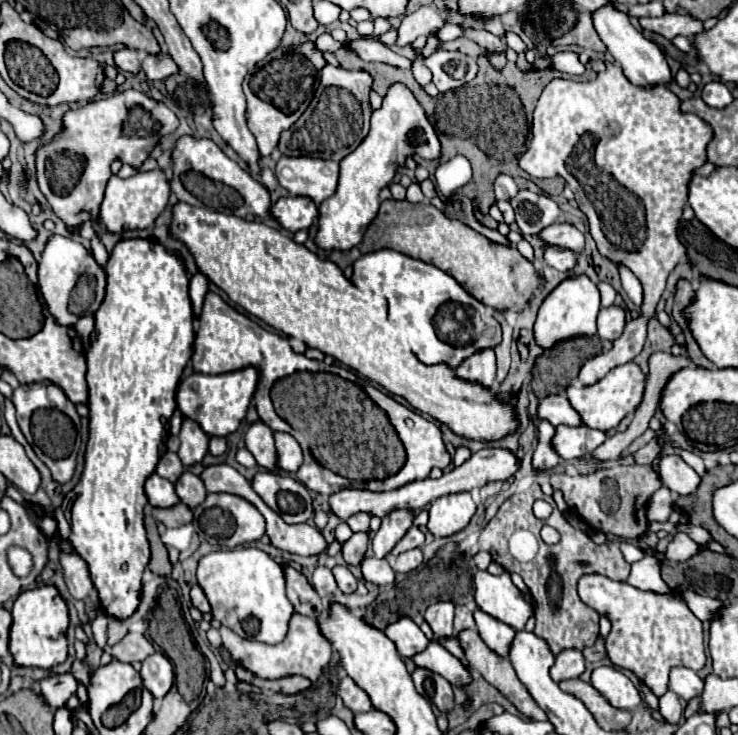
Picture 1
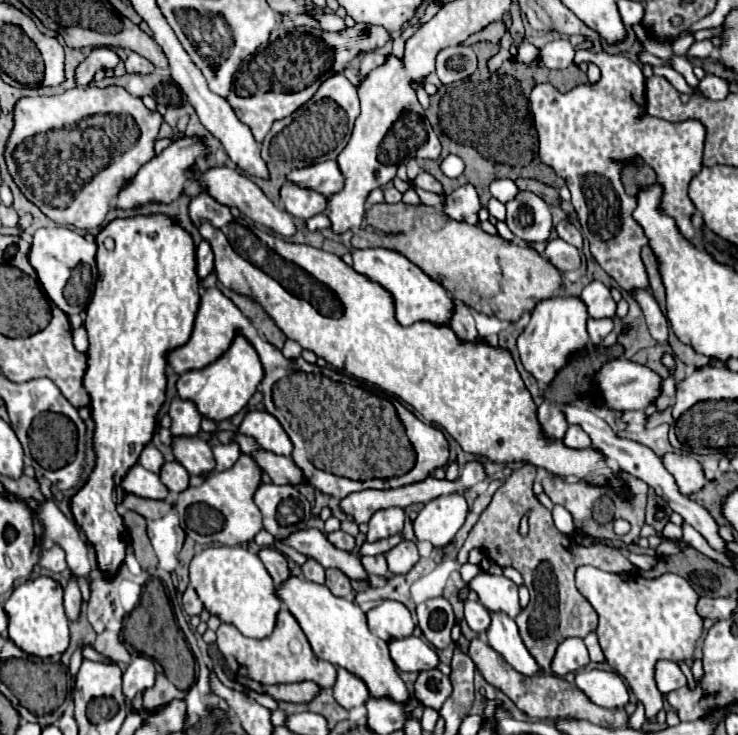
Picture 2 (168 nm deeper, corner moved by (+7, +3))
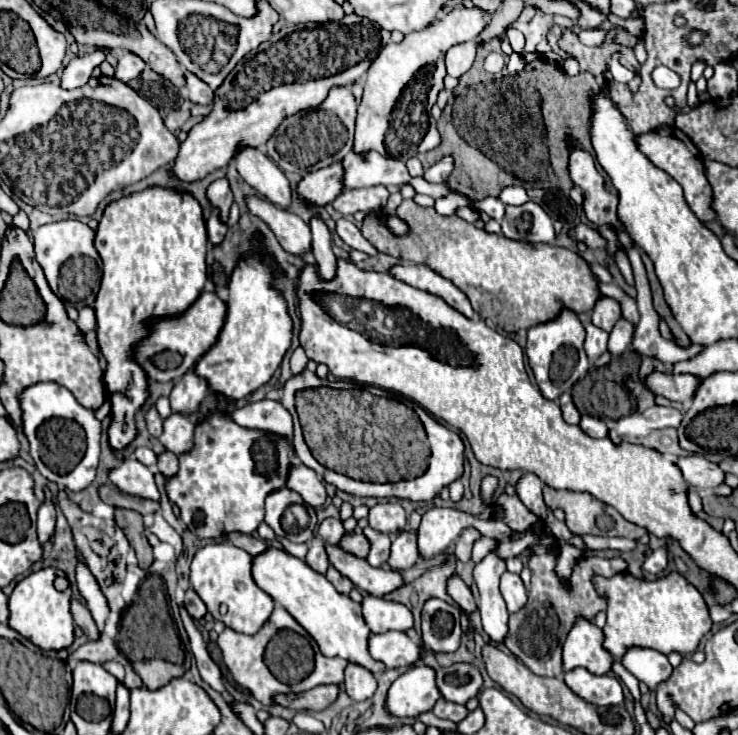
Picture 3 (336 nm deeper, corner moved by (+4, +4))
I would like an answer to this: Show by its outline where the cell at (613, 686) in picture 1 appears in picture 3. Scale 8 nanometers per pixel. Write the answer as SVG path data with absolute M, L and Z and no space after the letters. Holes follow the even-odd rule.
M571 669L565 673L567 687L583 701L593 705L619 705L623 703L621 683L613 675L593 675L587 669Z

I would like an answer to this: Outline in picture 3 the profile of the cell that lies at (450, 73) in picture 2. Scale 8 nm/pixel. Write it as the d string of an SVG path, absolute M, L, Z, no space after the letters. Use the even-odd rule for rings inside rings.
M473 41L453 45L453 47L447 51L447 57L445 57L447 73L453 75L453 77L461 77L463 73L467 73L467 71L471 69L471 65L473 65L475 49L477 49L477 45L475 45Z

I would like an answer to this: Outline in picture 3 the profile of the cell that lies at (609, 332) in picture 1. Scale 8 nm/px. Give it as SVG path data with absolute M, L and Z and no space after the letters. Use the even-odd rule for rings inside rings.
M589 319L583 325L585 325L585 333L587 333L585 343L583 343L583 349L585 349L587 357L589 357L589 361L595 361L601 353L605 353L609 333L603 331L603 329L599 329L599 327L595 327Z

